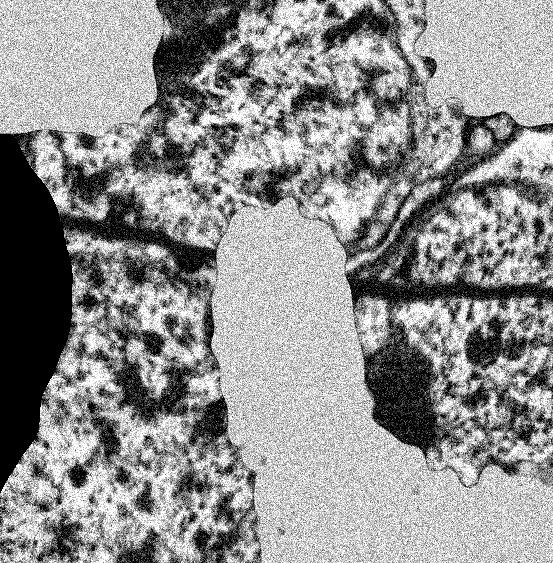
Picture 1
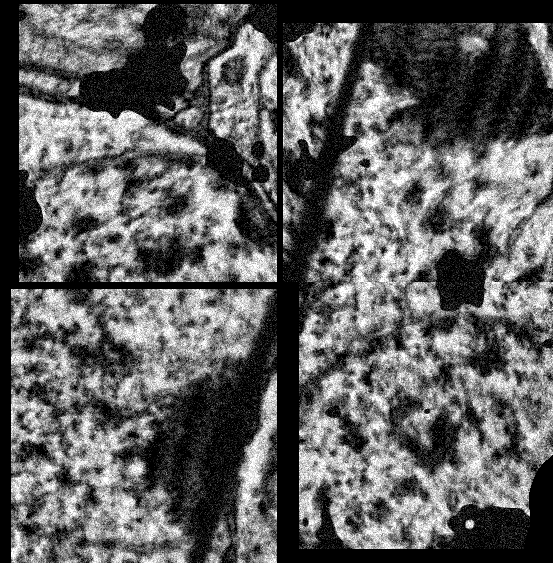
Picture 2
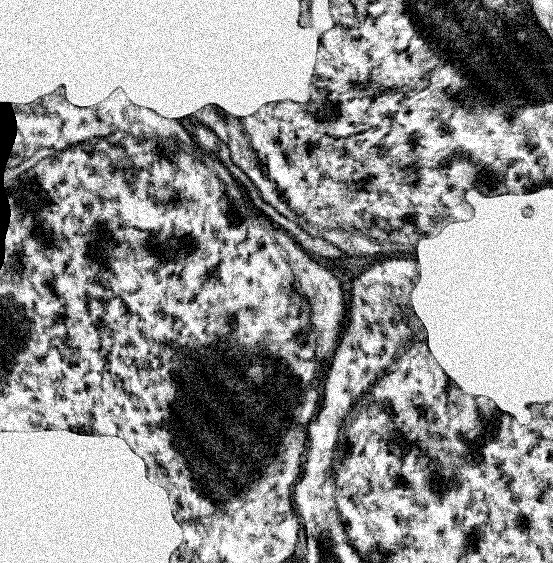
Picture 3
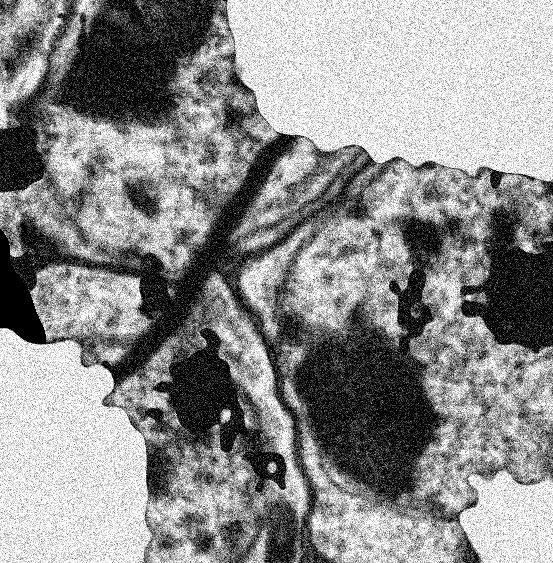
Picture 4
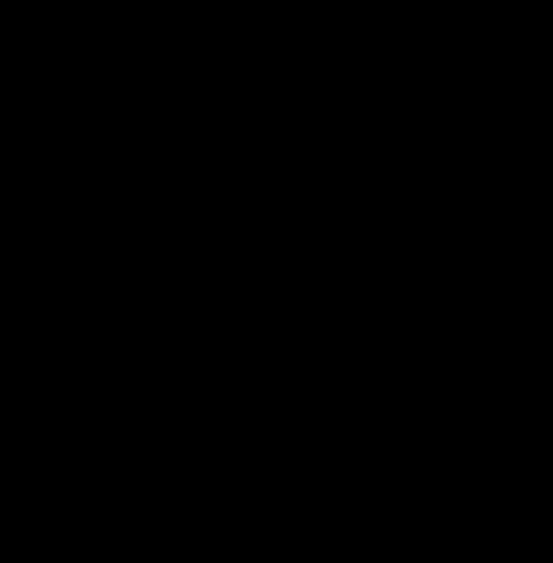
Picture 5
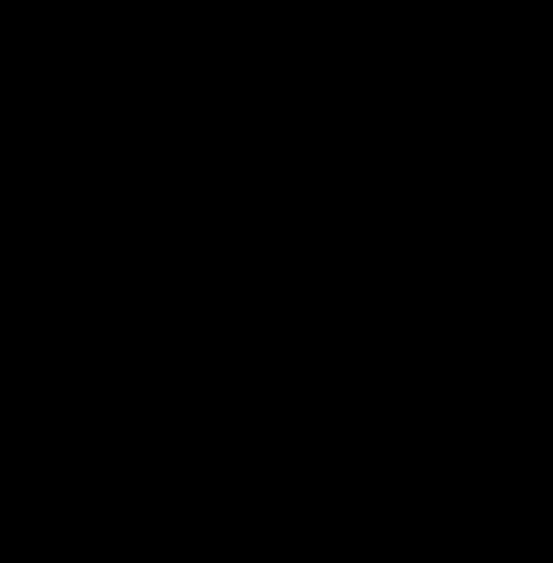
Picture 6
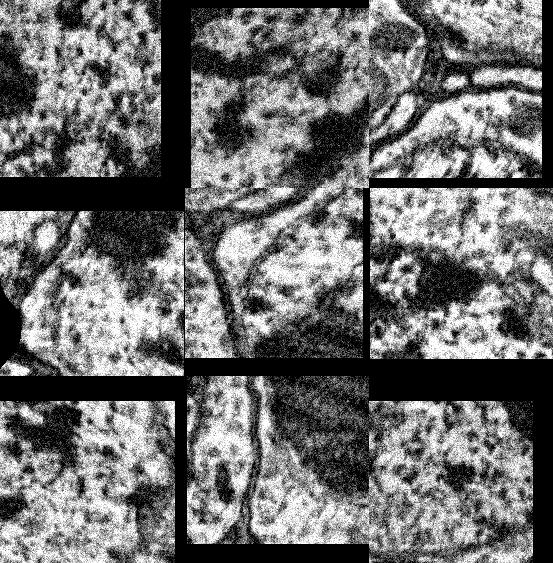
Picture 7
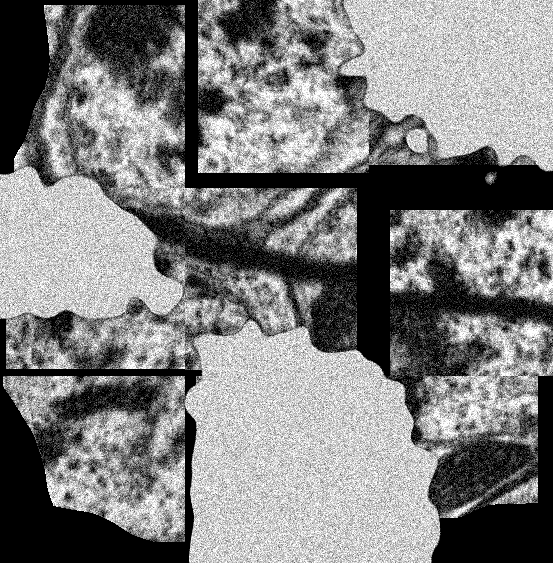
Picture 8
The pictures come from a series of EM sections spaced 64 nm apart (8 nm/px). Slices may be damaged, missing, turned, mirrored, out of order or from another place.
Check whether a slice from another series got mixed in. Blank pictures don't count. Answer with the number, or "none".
none

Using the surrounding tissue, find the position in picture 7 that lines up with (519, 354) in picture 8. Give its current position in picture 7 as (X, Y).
(417, 430)

